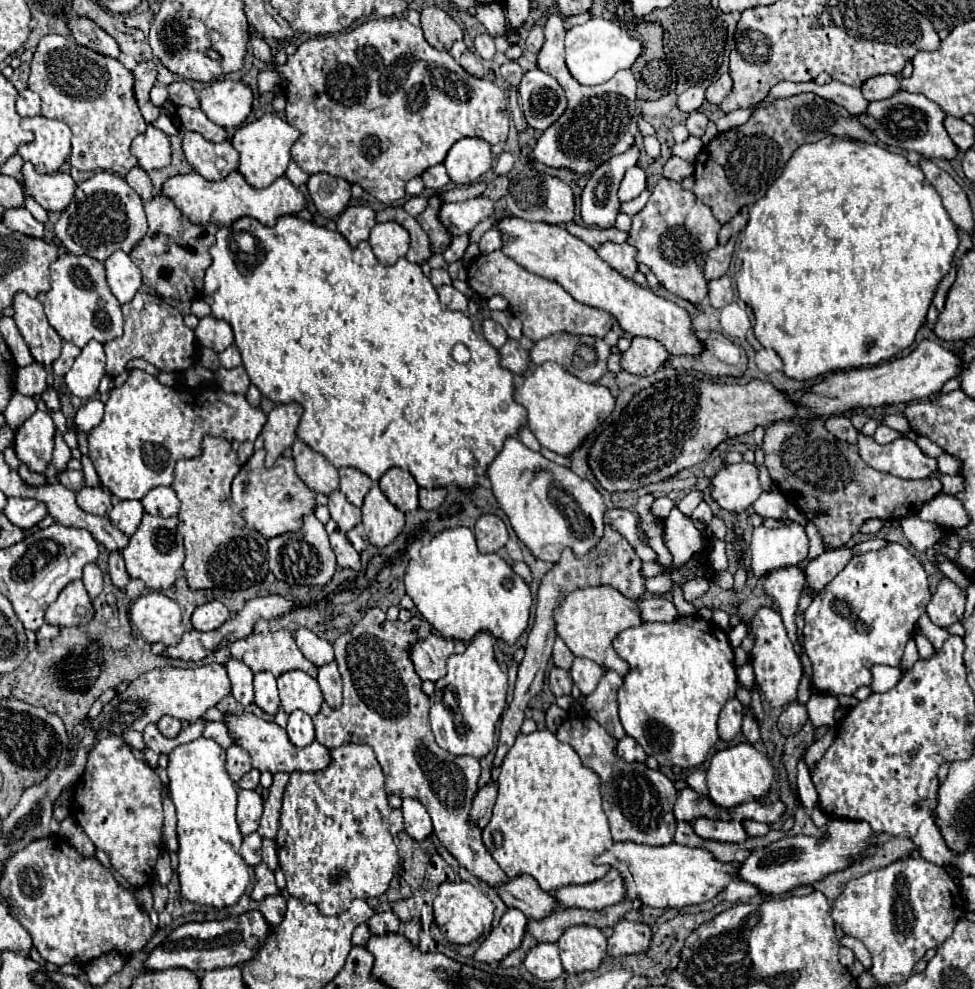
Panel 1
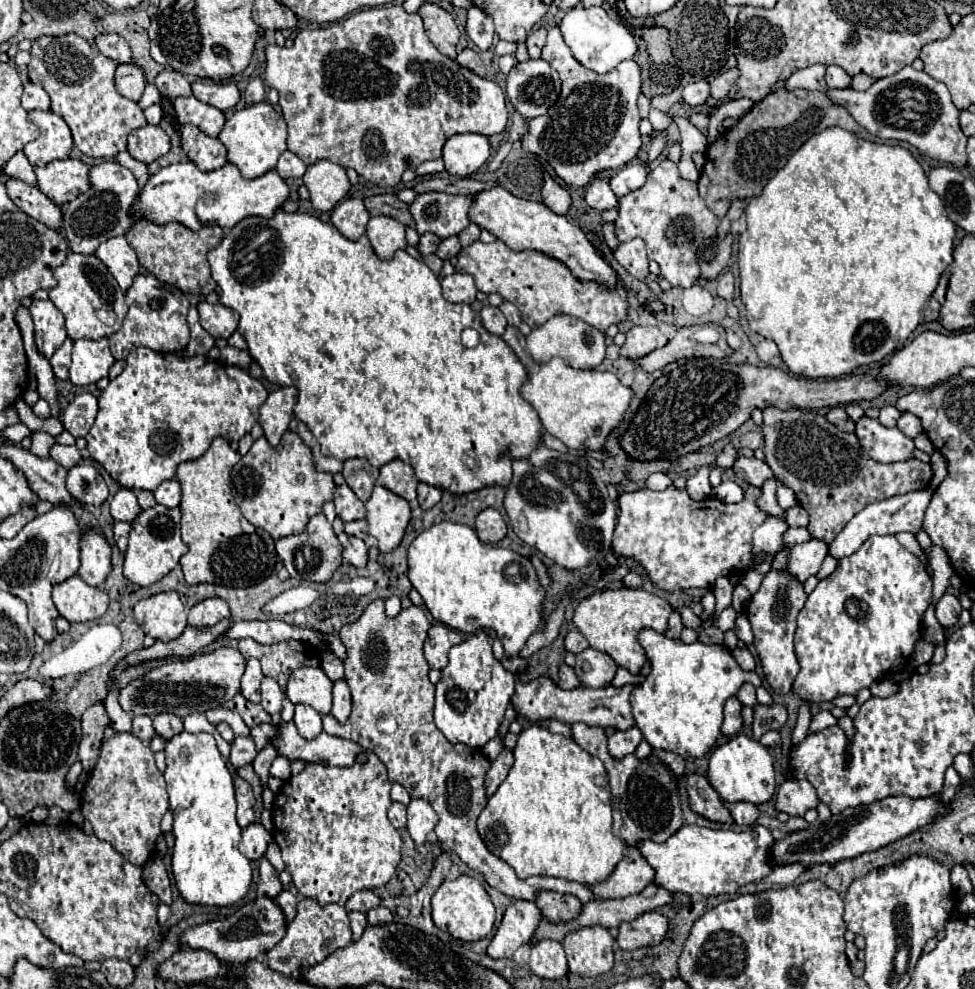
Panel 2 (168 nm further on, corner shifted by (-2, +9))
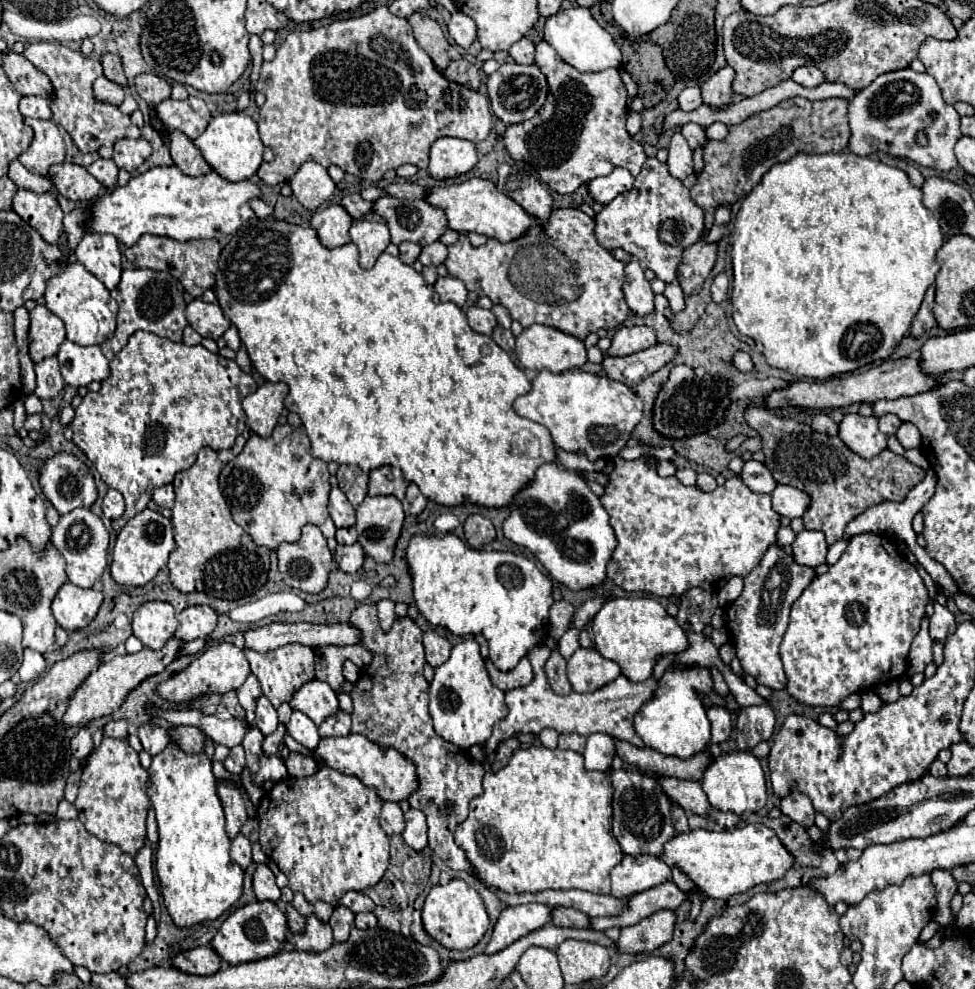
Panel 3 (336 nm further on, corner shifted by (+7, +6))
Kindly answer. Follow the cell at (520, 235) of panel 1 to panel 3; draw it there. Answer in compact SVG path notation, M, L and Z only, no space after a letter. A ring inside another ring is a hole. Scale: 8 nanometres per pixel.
M473 177L469 181L463 181L459 185L449 185L449 187L431 187L427 197L427 203L431 203L433 207L439 207L445 211L447 215L447 227L457 231L457 233L481 233L493 239L499 239L501 243L513 241L519 235L523 235L531 225L537 223L535 217L527 215L523 211L523 207L519 207L513 199L509 199L507 195L503 195L501 191L497 191L495 183L489 179L481 179L481 177Z

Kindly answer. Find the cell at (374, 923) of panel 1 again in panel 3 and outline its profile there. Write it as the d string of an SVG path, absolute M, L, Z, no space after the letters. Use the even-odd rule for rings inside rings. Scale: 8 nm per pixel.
M357 913L355 915L355 927L359 927L359 929L375 929L377 927L377 917L373 913Z

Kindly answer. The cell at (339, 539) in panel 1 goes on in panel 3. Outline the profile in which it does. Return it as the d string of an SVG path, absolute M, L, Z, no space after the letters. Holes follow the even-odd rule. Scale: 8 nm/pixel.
M359 543L337 547L337 563L339 563L339 569L345 573L351 573L351 575L357 573L363 565L363 559L365 559L365 553Z

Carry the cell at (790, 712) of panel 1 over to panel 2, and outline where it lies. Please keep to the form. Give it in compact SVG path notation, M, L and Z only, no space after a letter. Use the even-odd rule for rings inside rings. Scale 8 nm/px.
M756 704L754 706L754 724L752 724L754 738L758 740L768 730L780 730L786 724L786 718L788 718L788 712L780 704L772 704L772 706Z

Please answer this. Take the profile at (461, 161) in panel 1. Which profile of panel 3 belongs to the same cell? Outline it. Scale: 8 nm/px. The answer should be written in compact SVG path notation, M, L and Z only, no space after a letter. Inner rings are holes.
M441 137L431 145L431 161L429 173L435 179L449 179L459 177L471 171L477 163L475 143L455 137Z

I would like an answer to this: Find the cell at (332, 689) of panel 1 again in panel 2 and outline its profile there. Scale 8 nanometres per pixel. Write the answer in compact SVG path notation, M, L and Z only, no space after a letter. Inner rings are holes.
M344 678L334 680L334 690L332 690L332 716L340 722L344 722L350 716L350 690Z

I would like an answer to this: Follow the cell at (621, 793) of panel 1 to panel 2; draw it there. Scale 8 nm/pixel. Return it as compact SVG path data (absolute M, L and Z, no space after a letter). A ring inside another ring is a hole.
M574 722L574 724L570 724L570 730L572 730L572 740L580 748L584 748L588 754L600 758L606 766L608 780L610 780L610 792L612 792L612 810L614 810L612 830L622 842L626 842L630 846L636 846L642 840L664 842L684 824L676 778L668 770L668 766L664 766L660 762L654 764L650 760L640 760L634 754L630 754L630 758L626 756L622 760L612 758L608 752L608 746L606 746L608 734L600 726L586 726L582 722Z

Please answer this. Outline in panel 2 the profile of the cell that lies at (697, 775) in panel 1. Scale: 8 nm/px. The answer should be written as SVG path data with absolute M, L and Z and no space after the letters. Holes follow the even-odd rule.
M724 802L724 806L730 810L738 826L752 826L760 816L760 810L752 802Z

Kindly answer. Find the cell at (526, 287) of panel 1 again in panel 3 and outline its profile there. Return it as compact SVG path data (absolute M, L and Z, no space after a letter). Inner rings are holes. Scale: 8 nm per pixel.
M555 209L555 211L551 213L551 217L549 217L547 223L543 223L543 225L531 225L519 239L513 239L513 241L509 241L509 243L499 243L497 239L489 239L485 245L473 247L465 235L459 235L459 241L447 247L447 249L449 249L449 255L447 255L447 259L445 259L445 261L447 261L445 267L447 267L447 271L449 271L451 277L461 279L463 283L475 283L475 285L479 285L481 293L477 293L477 295L485 295L485 297L489 297L493 303L499 303L499 305L507 307L509 313L511 313L511 317L517 319L523 327L529 327L529 325L533 325L533 323L539 323L539 325L555 327L555 329L559 329L559 331L563 331L563 333L573 335L573 337L585 339L589 333L597 333L599 329L617 329L617 327L621 327L623 321L625 321L627 315L629 315L629 307L627 307L625 297L623 297L623 291L621 291L621 285L623 285L623 281L625 281L625 273L623 273L623 267L625 267L625 265L623 265L621 261L617 261L607 249L603 249L603 247L597 243L593 229L595 229L595 221L593 221L589 215L585 215L583 211L579 211L579 209Z

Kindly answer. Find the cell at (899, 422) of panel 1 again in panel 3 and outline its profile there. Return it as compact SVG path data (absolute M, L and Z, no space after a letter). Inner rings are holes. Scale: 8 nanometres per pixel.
M903 423L899 429L897 429L897 439L899 443L905 447L905 449L911 449L911 447L919 447L921 445L921 433L919 429L913 425L913 423Z

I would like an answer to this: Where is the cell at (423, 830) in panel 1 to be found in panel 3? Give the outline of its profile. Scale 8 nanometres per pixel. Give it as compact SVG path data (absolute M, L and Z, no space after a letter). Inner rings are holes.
M409 809L405 813L403 839L415 851L423 851L427 847L427 823L421 809Z

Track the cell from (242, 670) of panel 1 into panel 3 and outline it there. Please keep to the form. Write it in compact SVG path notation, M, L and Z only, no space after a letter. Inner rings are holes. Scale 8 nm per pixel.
M249 675L247 681L243 683L243 687L237 689L239 703L243 705L243 709L245 709L247 713L255 713L255 703L257 703L257 699L259 699L261 695L263 695L263 691L261 691L261 685L259 685L259 681L257 681L255 675Z

